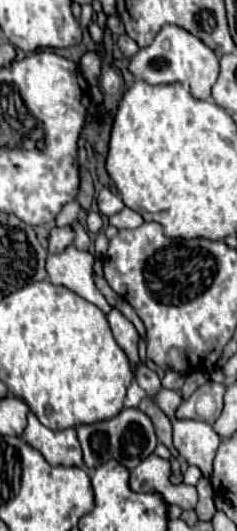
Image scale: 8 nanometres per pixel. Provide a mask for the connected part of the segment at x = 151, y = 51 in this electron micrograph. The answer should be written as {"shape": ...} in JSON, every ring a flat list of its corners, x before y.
{"shape":[[163,26,163,30,155,36,155,40,141,48,135,56,129,58,129,72,135,78,141,78,149,84,175,84,189,82,191,94,197,100,207,100,211,96,211,88,219,76,217,56,209,46,205,46,199,38,189,34,179,26]]}

